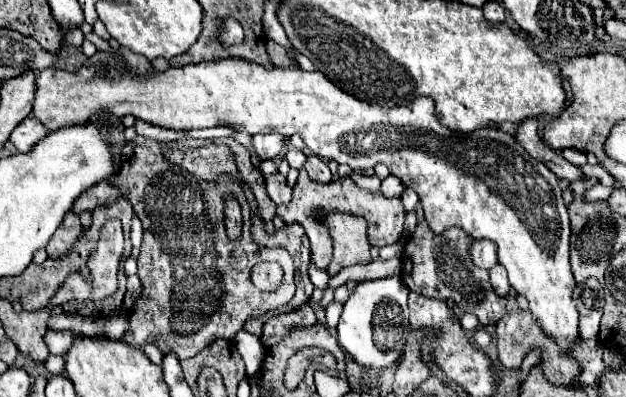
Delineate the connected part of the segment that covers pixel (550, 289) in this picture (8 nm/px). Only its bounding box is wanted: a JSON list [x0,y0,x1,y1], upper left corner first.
[34,49,578,355]

